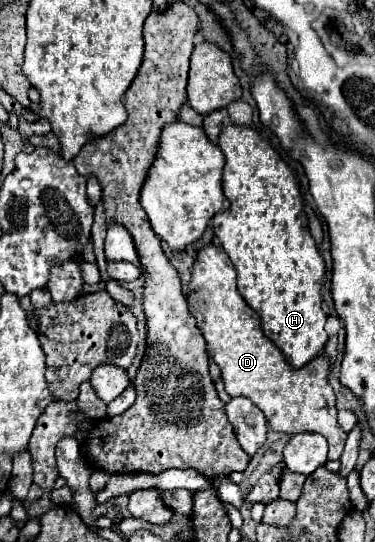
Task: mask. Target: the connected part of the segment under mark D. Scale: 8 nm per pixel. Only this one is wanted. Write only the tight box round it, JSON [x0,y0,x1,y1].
[189,244,347,460]

